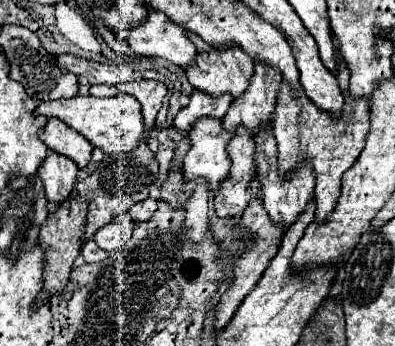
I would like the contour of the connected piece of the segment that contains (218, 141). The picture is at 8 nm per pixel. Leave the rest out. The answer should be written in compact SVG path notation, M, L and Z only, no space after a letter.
M212 117L196 121L190 133L190 151L184 157L184 181L202 177L210 185L220 185L232 165L226 151L230 139L232 133L224 131L220 121Z

